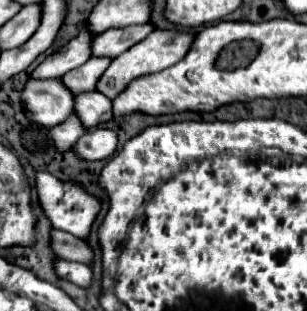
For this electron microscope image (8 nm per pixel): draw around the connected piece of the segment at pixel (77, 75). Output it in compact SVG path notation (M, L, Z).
M91 56L83 66L79 66L79 68L75 68L75 70L71 70L71 72L65 74L65 78L63 78L65 86L73 94L95 90L99 76L107 70L107 66L111 64L111 60L113 58L95 58L95 56Z

